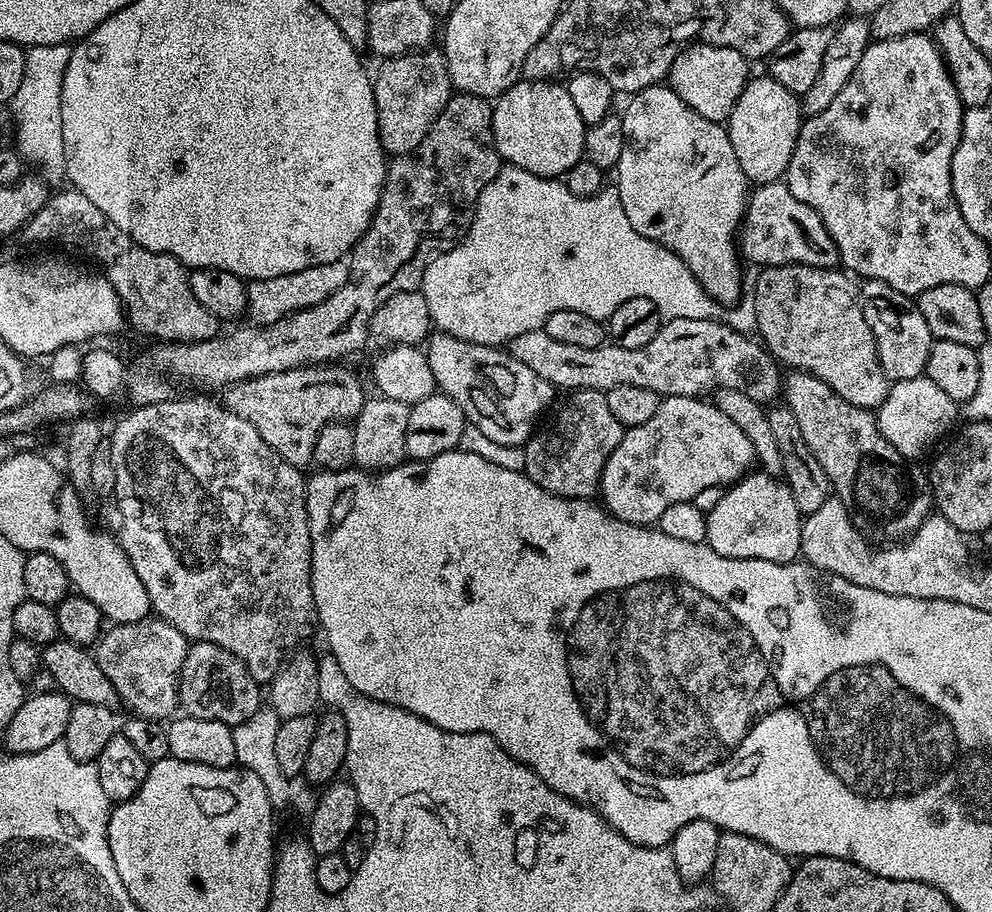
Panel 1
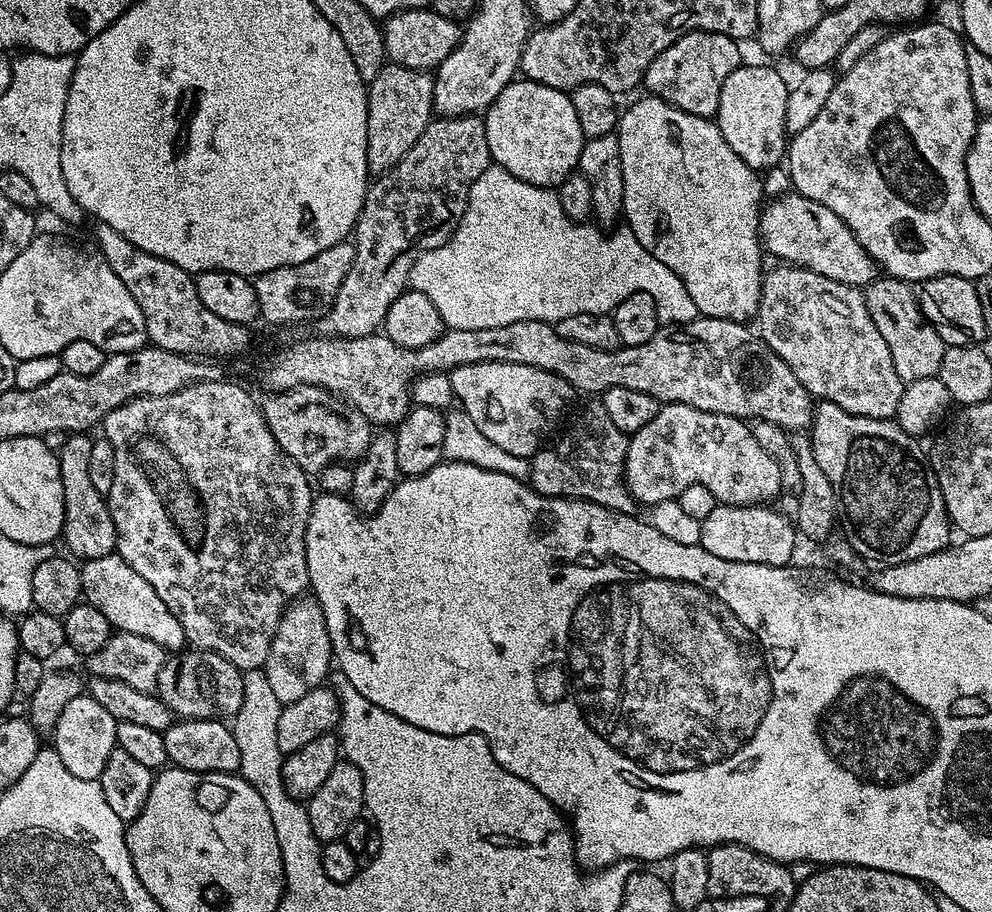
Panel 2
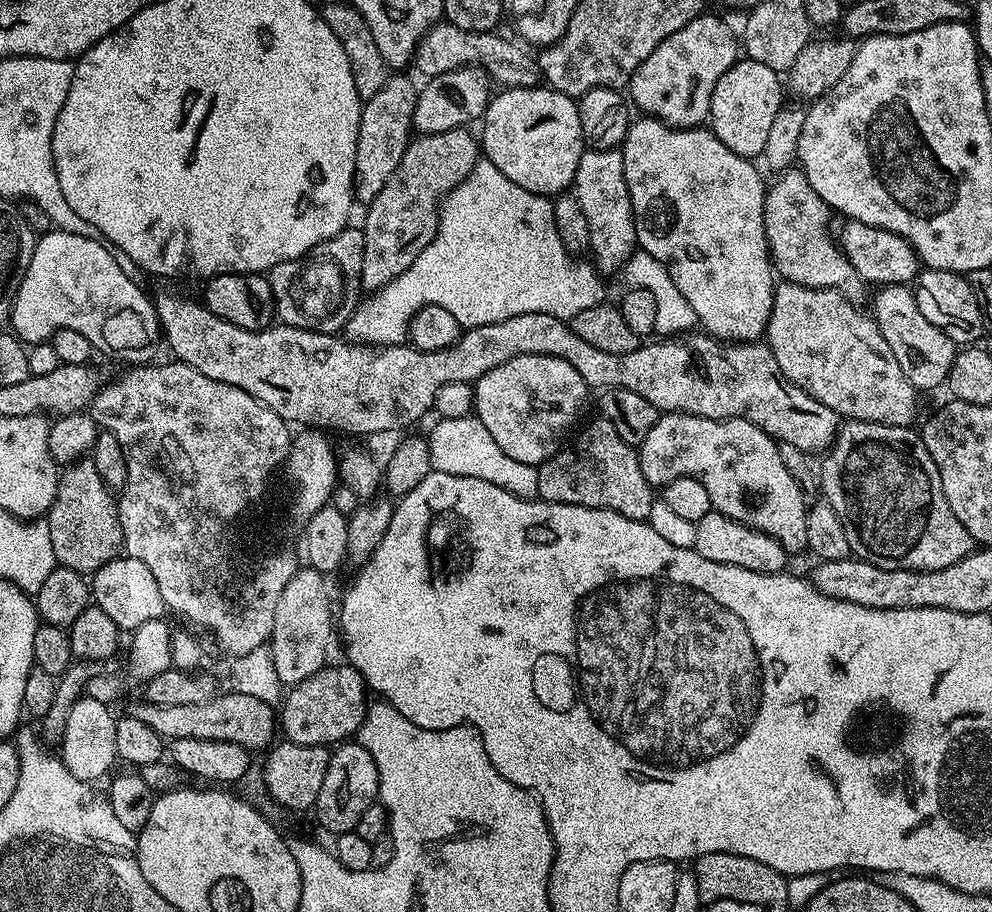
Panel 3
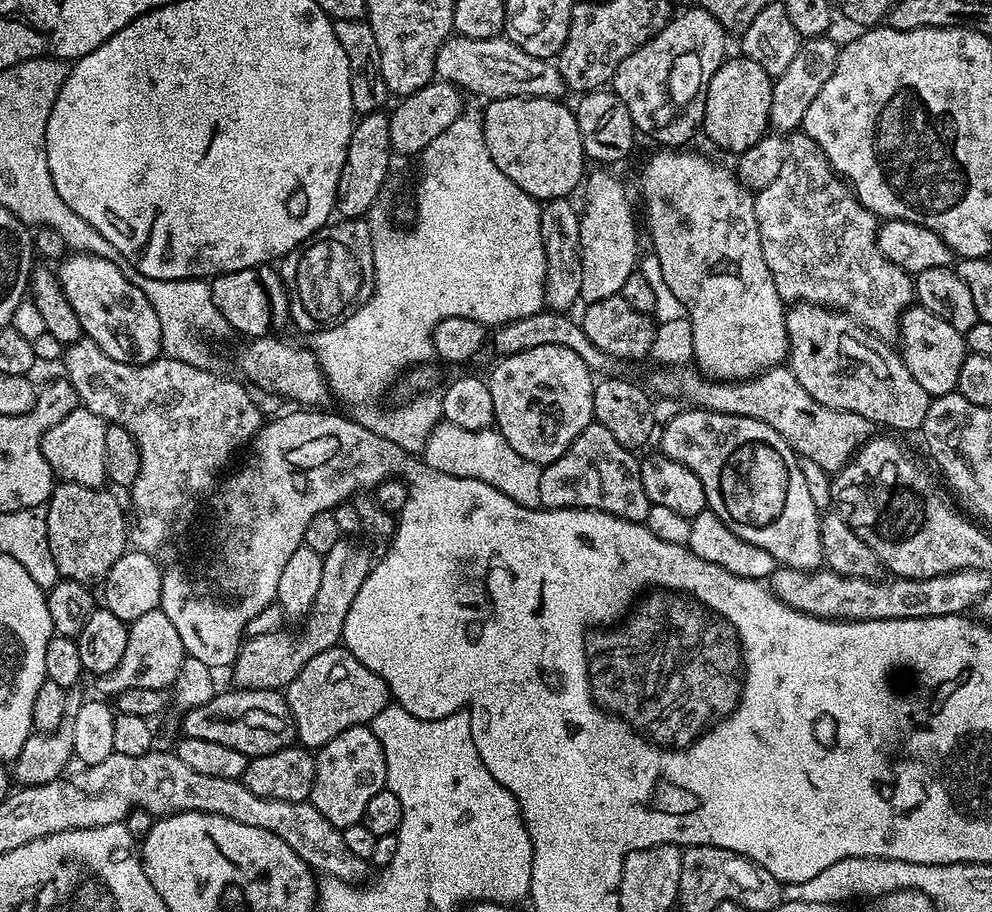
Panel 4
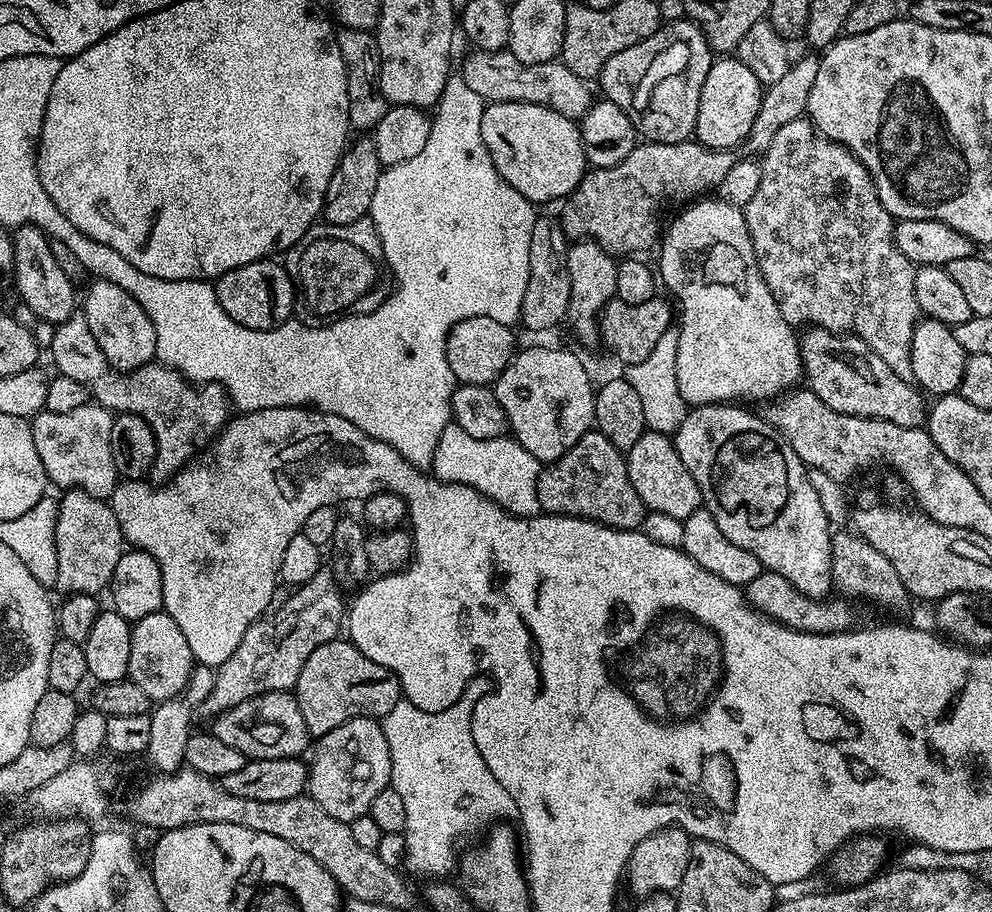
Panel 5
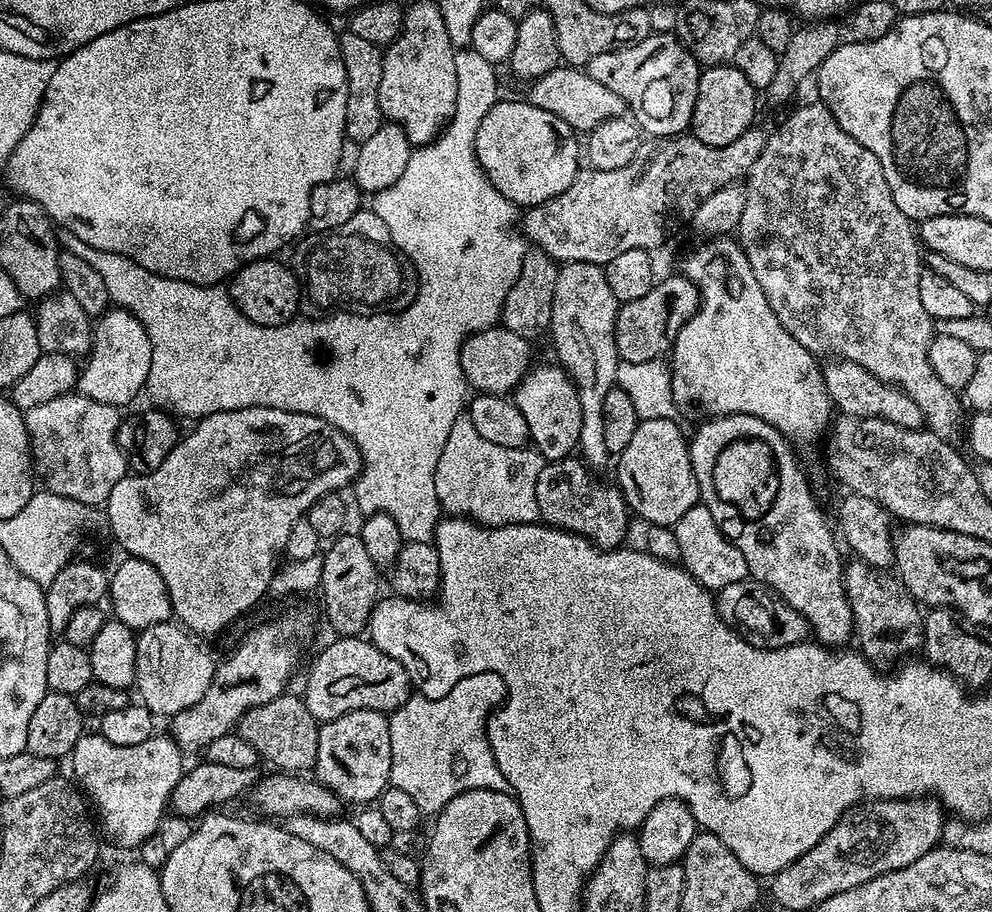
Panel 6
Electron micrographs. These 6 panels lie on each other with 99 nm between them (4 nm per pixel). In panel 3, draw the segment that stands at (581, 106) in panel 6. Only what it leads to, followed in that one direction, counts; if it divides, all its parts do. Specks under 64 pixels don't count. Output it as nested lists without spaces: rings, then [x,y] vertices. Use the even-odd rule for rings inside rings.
[[[447,22],[433,24],[431,30],[420,40],[420,45],[416,47],[414,68],[417,68],[424,78],[431,78],[455,68],[475,66],[484,69],[495,83],[497,80],[504,88],[533,87],[538,80],[537,61],[533,57],[531,60],[519,43],[511,44],[510,41],[496,35],[492,32],[458,30],[458,26]]]

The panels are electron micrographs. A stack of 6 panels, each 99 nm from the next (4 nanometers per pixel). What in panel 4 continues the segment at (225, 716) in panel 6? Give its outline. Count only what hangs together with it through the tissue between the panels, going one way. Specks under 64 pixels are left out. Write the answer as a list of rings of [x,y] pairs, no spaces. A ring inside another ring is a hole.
[[[341,542],[333,546],[332,549],[323,553],[324,573],[322,574],[321,588],[318,590],[316,603],[311,609],[310,615],[306,622],[308,625],[304,628],[304,634],[300,637],[287,636],[284,632],[264,632],[261,636],[256,636],[252,641],[249,639],[247,643],[241,647],[240,653],[236,656],[236,662],[230,669],[230,675],[236,679],[235,687],[243,690],[245,688],[270,688],[273,690],[287,689],[290,682],[294,682],[294,678],[302,670],[302,666],[306,666],[306,662],[310,658],[314,658],[314,654],[325,652],[328,648],[337,647],[341,643],[344,634],[344,623],[346,622],[346,614],[350,610],[350,606],[357,603],[361,599],[362,591],[360,587],[371,577],[374,571],[372,565],[372,556],[364,548],[355,548],[352,544]]]

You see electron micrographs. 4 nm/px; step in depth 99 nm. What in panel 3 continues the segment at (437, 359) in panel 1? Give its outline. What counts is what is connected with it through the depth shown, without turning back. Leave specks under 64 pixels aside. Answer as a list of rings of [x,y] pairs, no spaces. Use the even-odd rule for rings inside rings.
[[[520,355],[488,371],[476,381],[473,387],[473,407],[475,415],[493,435],[494,442],[510,458],[539,466],[559,451],[560,440],[571,428],[574,418],[583,410],[588,395],[588,384],[565,359],[554,358],[552,355]]]

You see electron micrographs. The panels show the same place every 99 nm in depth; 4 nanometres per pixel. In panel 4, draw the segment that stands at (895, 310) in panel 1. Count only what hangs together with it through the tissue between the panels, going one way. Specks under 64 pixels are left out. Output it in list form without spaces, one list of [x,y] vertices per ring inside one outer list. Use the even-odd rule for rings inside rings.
[[[919,306],[907,308],[900,317],[900,335],[898,337],[899,355],[904,358],[904,365],[910,370],[914,382],[926,390],[929,397],[945,396],[956,391],[958,370],[966,355],[965,337],[950,322],[942,322],[934,314]]]

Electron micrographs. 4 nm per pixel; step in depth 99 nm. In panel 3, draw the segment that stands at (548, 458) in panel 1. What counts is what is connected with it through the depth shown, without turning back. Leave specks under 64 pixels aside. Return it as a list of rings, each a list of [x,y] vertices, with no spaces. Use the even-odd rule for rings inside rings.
[[[595,418],[572,440],[569,448],[561,447],[538,467],[538,490],[536,496],[541,500],[549,500],[555,504],[577,504],[587,508],[601,508],[622,514],[631,520],[647,522],[650,518],[650,506],[654,499],[653,485],[646,482],[642,474],[639,451],[633,445],[622,442],[618,438],[618,430],[603,418]]]

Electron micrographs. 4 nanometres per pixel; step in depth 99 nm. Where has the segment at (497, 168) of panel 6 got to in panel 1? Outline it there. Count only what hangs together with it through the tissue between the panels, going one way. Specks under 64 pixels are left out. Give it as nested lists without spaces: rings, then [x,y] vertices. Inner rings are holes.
[[[521,79],[501,94],[492,110],[492,143],[501,161],[539,176],[563,177],[582,159],[585,129],[567,87],[560,82]]]

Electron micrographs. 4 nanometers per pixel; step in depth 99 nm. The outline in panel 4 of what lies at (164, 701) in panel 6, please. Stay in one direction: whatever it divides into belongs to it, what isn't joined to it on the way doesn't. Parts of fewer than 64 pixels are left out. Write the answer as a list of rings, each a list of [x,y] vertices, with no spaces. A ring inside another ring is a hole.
[[[160,609],[150,611],[140,618],[131,621],[128,630],[126,651],[122,662],[110,675],[101,677],[98,681],[99,690],[112,698],[126,689],[158,689],[165,691],[176,681],[178,670],[186,658],[182,640],[178,630],[170,622],[170,618]]]

